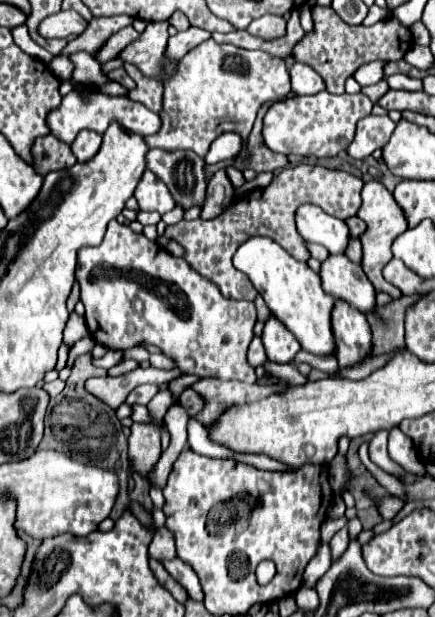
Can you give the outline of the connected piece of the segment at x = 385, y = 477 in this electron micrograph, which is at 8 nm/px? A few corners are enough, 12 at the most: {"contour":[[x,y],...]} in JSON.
{"contour":[[368,443],[358,450],[363,465],[392,496],[406,502],[398,479],[370,460]]}

